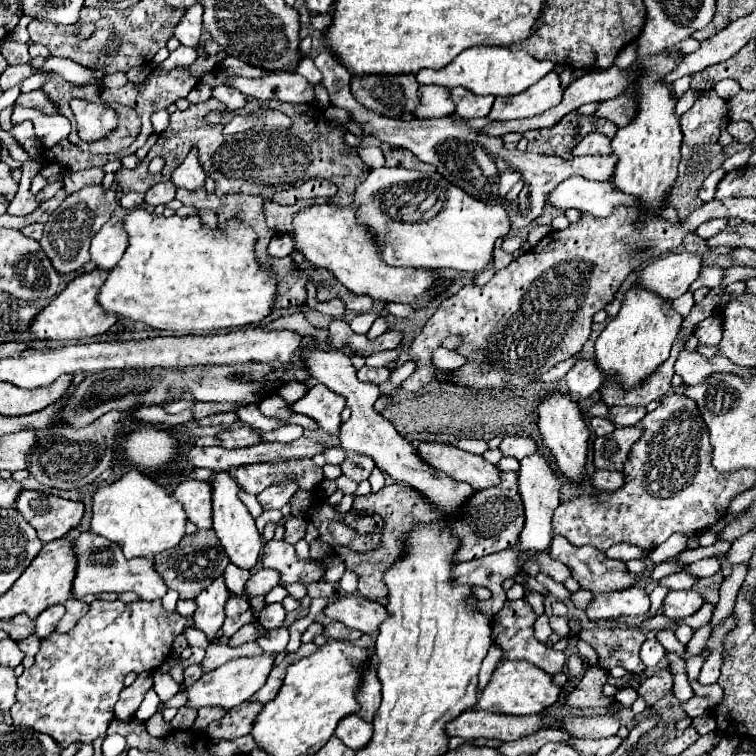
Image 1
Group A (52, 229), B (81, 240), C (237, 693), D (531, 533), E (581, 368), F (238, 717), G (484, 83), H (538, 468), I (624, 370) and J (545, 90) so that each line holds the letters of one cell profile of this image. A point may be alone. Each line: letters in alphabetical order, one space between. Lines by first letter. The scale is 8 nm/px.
A B
C
D H
E
F
G
I
J

